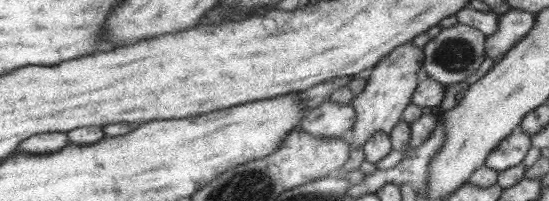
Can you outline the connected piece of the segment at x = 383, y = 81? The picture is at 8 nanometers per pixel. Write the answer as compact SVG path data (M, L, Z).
M409 42L393 49L368 72L365 89L351 101L357 114L352 130L353 143L350 144L352 150L363 147L377 132L390 134L395 125L402 120L403 112L412 102L411 97L419 85L419 71L423 69L423 59L425 59L423 48Z

